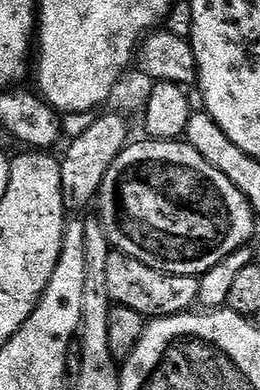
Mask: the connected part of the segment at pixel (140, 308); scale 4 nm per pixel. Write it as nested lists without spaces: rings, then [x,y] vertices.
[[[117,250],[111,251],[108,258],[108,294],[111,301],[117,307],[136,310],[136,314],[147,318],[180,316],[191,311],[198,303],[200,284],[197,276],[169,276]]]

